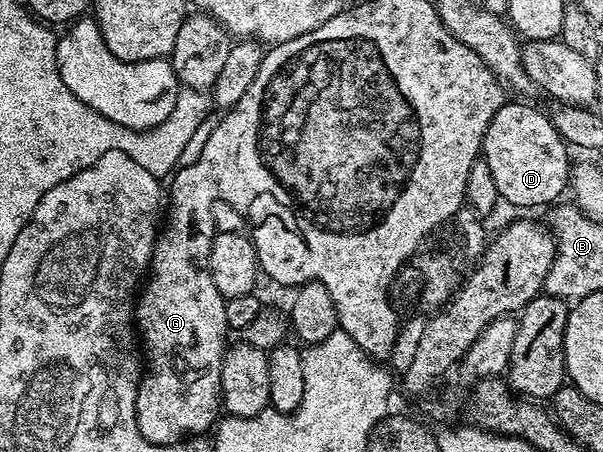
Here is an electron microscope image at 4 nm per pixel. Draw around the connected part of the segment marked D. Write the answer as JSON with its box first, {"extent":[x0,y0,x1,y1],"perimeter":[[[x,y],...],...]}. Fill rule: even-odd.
{"extent":[481,99,572,205],"perimeter":[[[518,99],[511,105],[510,102],[502,104],[496,115],[492,115],[492,123],[488,123],[482,140],[481,156],[488,163],[488,171],[492,171],[492,179],[496,179],[498,196],[505,204],[507,201],[510,205],[546,205],[549,201],[557,202],[557,197],[568,189],[572,158],[566,154],[567,142],[562,140],[549,116],[530,104],[534,103],[523,103]]]}

